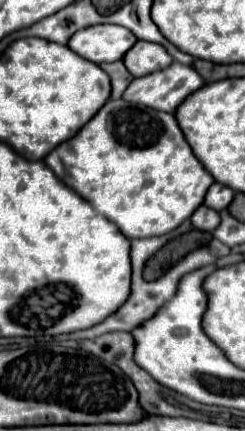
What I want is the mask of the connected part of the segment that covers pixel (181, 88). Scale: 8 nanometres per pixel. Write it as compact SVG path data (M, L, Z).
M174 61L168 69L134 79L122 97L150 109L176 113L180 103L200 87L204 87L204 79L192 67Z

